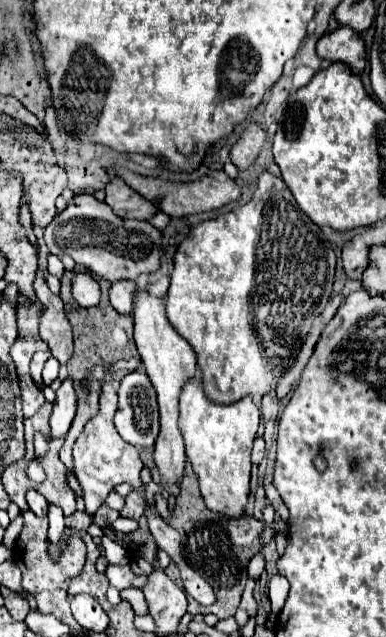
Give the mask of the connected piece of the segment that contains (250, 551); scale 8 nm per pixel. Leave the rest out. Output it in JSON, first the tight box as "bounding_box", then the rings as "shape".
{"bounding_box":[164,464,264,618],"shape":[[[186,464],[186,476],[182,478],[182,492],[176,500],[176,510],[164,516],[164,520],[168,526],[176,528],[182,534],[182,556],[186,558],[186,564],[194,568],[198,574],[202,574],[202,578],[214,588],[216,602],[210,606],[210,612],[218,618],[234,616],[240,604],[244,584],[248,580],[248,560],[262,550],[260,534],[264,530],[264,524],[252,516],[232,520],[224,514],[214,514],[206,510],[206,504],[202,502],[198,490],[196,474],[192,472],[190,464]]]}

